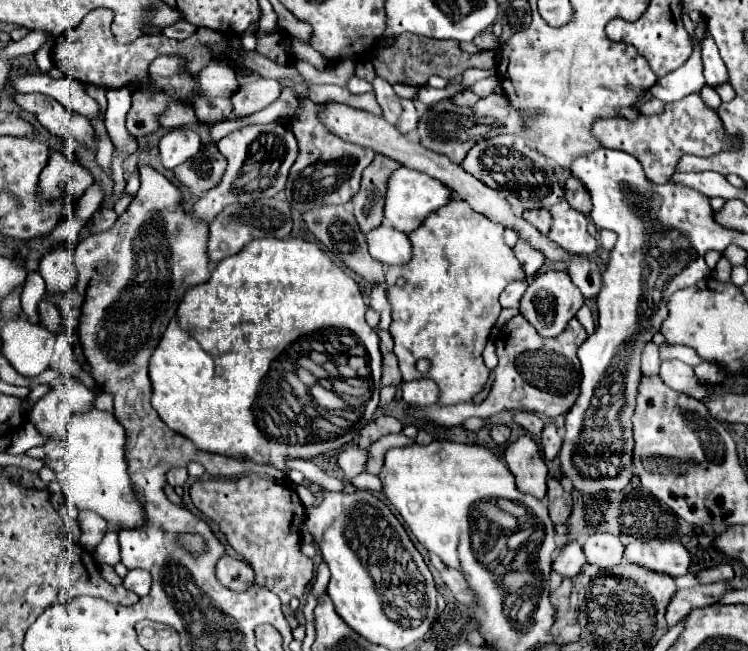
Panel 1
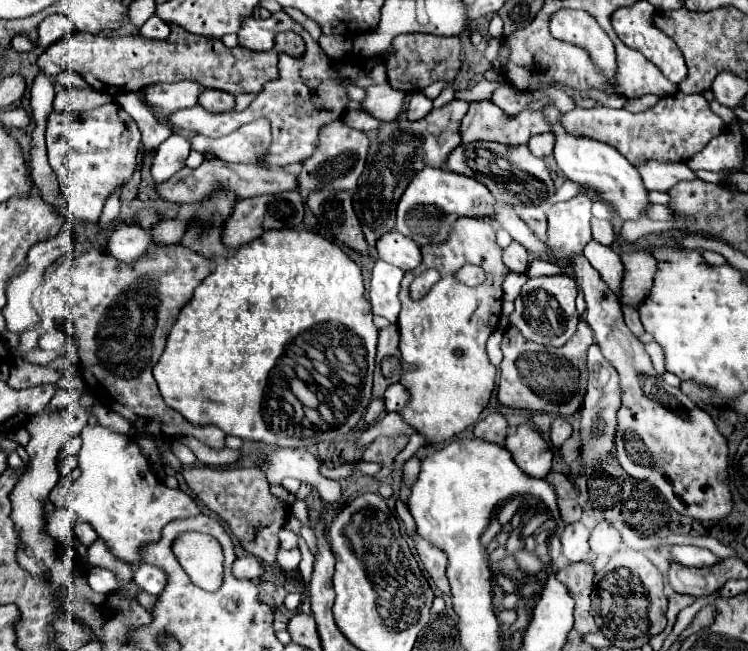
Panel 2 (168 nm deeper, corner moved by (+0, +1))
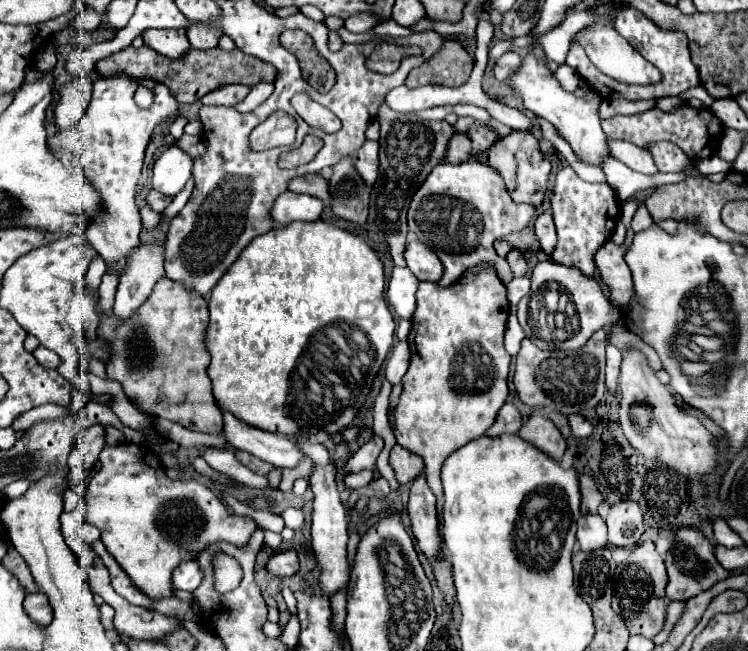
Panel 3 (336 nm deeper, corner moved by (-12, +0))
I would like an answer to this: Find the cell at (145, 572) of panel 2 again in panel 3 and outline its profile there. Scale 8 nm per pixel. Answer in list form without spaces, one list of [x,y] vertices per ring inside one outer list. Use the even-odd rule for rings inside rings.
[[[190,560],[190,562],[182,562],[176,570],[174,570],[174,588],[178,590],[186,590],[186,592],[194,592],[200,582],[202,582],[202,570],[198,566],[196,560]]]

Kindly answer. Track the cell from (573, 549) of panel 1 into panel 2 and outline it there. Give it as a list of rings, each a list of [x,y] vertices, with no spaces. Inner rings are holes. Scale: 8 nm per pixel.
[[[572,523],[572,525],[566,525],[564,533],[560,535],[560,541],[562,541],[562,551],[564,551],[564,557],[572,563],[576,561],[584,561],[590,553],[590,547],[588,547],[588,535],[590,531],[580,523]]]

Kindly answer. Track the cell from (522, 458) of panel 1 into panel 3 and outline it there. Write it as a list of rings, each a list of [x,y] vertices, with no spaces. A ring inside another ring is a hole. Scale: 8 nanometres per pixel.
[[[534,410],[530,414],[530,418],[526,420],[526,424],[520,428],[518,432],[524,440],[528,440],[530,444],[534,444],[536,448],[544,450],[546,454],[550,454],[552,458],[560,460],[564,450],[566,450],[566,440],[560,434],[560,430],[552,424],[552,420],[548,420],[544,416],[542,410]]]

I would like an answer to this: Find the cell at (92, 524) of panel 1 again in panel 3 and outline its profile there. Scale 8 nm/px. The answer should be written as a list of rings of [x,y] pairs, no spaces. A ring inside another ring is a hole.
[[[84,522],[80,528],[78,528],[78,536],[82,538],[82,540],[86,540],[86,542],[94,542],[94,540],[100,540],[100,530],[96,528],[96,526],[92,526],[92,524],[88,524],[88,522]]]

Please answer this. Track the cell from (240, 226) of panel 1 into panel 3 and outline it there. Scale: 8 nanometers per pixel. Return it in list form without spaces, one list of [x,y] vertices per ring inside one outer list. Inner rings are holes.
[[[284,192],[278,196],[272,218],[276,224],[290,224],[294,220],[302,222],[314,222],[322,214],[322,200],[308,196],[308,194],[296,194],[296,192]]]

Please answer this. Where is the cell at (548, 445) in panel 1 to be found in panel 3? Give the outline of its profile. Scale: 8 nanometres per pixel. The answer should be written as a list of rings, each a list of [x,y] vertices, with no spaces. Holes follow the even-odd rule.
[[[570,414],[568,416],[570,420],[570,428],[572,428],[572,434],[576,438],[588,438],[592,434],[592,424],[588,418],[584,418],[582,414]]]

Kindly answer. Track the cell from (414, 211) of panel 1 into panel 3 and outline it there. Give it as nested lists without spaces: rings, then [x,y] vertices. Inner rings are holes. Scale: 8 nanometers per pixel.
[[[474,122],[466,130],[466,136],[470,136],[474,146],[472,156],[462,164],[438,164],[428,174],[424,184],[416,190],[416,196],[412,196],[412,204],[408,208],[408,228],[442,260],[446,270],[438,282],[440,286],[452,284],[466,268],[484,260],[496,262],[498,274],[506,284],[512,280],[512,274],[508,264],[496,256],[494,242],[508,236],[510,232],[526,228],[532,222],[536,210],[528,204],[516,204],[506,192],[500,172],[478,160],[482,152],[500,140],[500,134],[486,124]]]

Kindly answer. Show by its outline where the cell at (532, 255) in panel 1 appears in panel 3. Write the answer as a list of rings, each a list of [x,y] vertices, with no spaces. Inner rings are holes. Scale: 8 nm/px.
[[[510,250],[508,256],[506,256],[506,260],[508,260],[508,264],[510,264],[514,276],[524,276],[524,274],[526,274],[526,260],[524,260],[522,252]]]

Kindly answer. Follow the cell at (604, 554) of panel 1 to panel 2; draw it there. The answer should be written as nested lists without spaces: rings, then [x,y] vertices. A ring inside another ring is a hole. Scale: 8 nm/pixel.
[[[606,521],[598,523],[590,533],[590,549],[596,555],[614,555],[620,549],[620,533]]]

